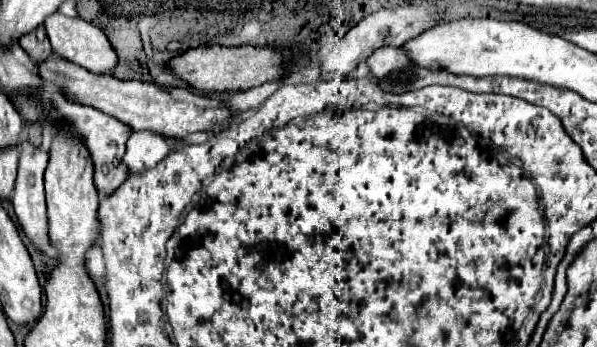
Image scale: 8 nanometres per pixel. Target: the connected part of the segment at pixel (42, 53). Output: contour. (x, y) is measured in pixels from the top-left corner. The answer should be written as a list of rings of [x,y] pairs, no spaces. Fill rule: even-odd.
[[[32,30],[28,34],[22,34],[20,36],[20,46],[26,48],[26,52],[30,54],[30,58],[34,62],[42,62],[42,60],[46,60],[52,54],[52,46],[50,46],[48,36],[44,40],[38,40],[36,30]]]

